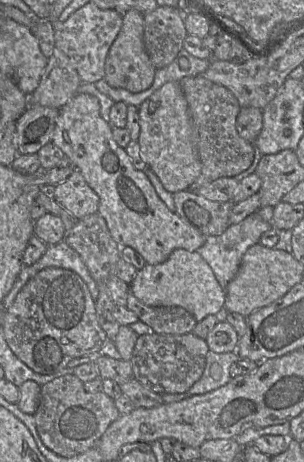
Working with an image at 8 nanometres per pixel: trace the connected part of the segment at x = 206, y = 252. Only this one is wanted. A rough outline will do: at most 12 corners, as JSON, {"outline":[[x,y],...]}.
{"outline":[[256,211],[197,250],[225,296],[246,251],[271,227]]}

